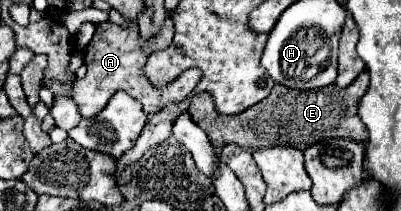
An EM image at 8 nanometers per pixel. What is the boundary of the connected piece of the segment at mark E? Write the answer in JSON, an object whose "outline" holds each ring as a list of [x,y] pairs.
{"outline":[[[367,68],[353,80],[351,86],[337,88],[335,84],[331,84],[325,86],[325,92],[291,90],[287,86],[275,84],[265,100],[235,116],[221,116],[219,112],[215,112],[211,96],[207,92],[201,92],[191,98],[189,116],[195,124],[199,124],[199,128],[207,132],[211,144],[217,148],[225,144],[239,144],[245,150],[259,150],[277,144],[277,146],[293,146],[297,150],[305,150],[327,138],[351,138],[365,144],[367,132],[365,132],[365,124],[361,124],[361,118],[357,116],[357,108],[367,88],[369,88]]]}

